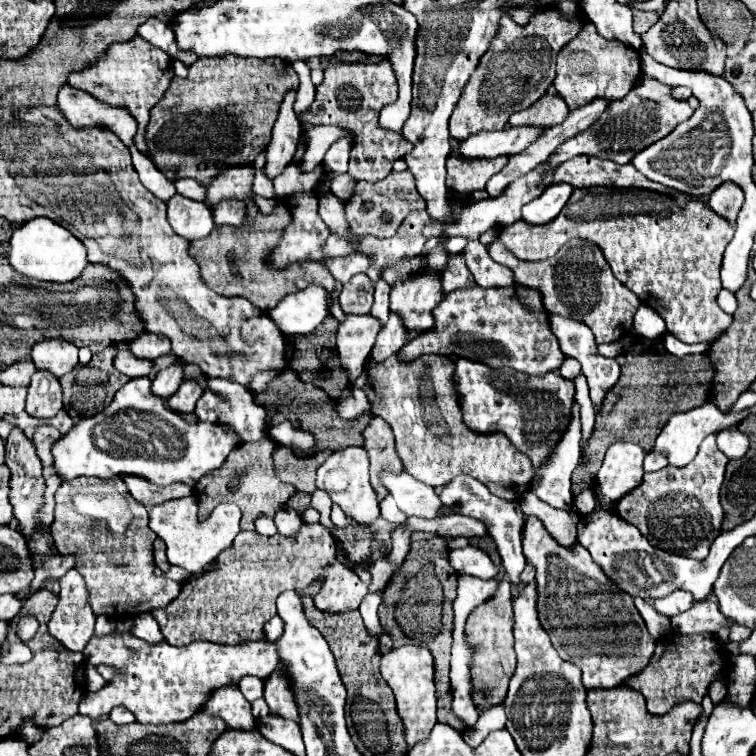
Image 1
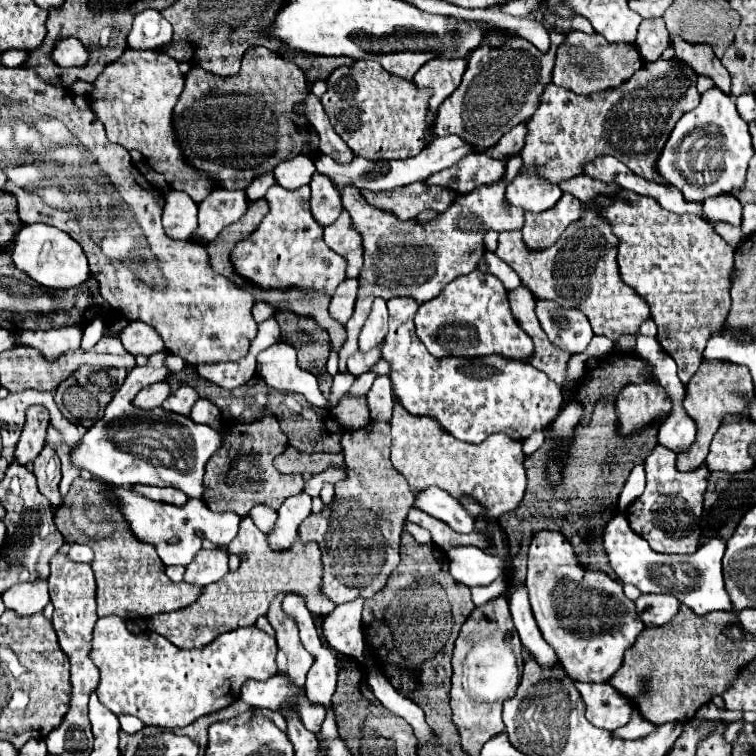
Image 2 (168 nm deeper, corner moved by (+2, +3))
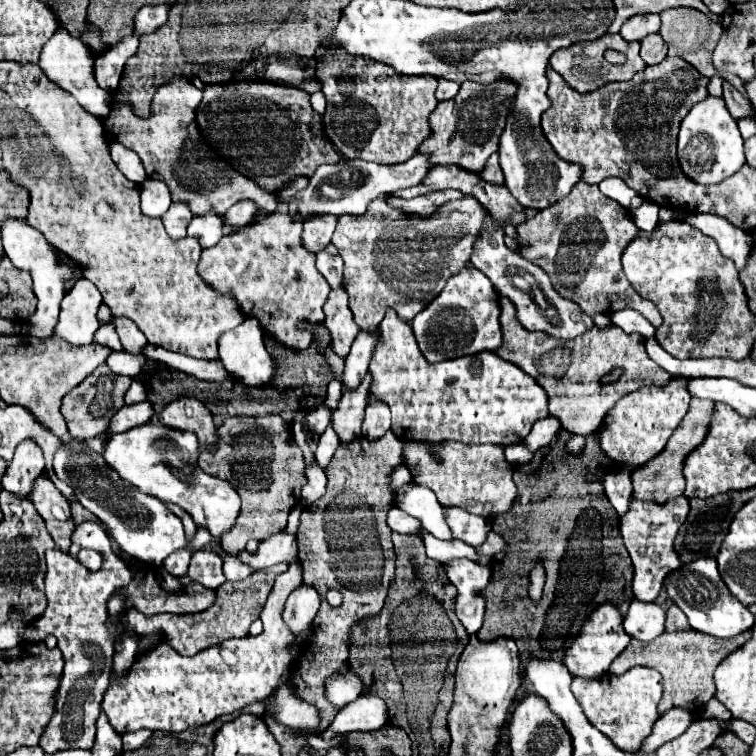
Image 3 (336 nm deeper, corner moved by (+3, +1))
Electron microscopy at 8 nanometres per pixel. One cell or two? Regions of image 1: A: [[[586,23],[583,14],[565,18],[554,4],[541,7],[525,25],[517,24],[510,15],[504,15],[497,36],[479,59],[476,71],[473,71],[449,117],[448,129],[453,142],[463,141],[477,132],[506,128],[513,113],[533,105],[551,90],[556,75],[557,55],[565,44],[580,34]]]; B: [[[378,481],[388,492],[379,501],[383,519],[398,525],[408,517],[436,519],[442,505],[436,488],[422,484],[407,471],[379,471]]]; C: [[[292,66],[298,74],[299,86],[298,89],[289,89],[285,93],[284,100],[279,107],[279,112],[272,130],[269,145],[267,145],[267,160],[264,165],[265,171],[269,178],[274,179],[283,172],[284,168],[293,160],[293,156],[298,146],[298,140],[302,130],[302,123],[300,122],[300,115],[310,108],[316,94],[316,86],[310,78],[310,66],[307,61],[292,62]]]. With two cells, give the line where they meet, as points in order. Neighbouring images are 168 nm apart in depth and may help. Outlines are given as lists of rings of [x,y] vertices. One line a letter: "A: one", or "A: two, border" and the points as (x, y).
A: one
B: two, border (388, 493), (395, 500), (396, 505), (408, 516)
C: two, border (298, 89), (293, 105), (298, 117)

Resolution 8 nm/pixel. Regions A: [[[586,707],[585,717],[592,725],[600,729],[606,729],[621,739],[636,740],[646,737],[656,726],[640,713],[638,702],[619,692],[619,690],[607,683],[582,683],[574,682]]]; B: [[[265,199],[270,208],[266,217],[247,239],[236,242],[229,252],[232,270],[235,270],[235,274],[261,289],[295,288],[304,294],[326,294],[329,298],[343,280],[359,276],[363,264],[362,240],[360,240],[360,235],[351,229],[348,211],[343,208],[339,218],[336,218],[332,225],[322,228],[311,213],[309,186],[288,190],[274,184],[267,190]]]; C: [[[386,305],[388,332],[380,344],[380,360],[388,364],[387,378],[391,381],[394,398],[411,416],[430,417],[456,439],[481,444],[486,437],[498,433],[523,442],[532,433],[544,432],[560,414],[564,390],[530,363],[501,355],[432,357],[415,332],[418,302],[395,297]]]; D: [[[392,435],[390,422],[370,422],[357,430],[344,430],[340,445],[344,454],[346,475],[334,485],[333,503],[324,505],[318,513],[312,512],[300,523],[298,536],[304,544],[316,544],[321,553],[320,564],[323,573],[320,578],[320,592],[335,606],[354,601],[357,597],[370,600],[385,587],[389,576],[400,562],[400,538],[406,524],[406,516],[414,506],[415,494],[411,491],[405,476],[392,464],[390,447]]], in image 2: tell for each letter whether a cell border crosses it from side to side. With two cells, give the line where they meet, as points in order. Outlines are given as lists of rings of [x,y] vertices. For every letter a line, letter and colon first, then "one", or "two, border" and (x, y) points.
A: two, border (638, 709), (631, 714), (630, 721), (626, 725), (612, 732)
B: two, border (324, 228), (322, 240), (331, 251), (343, 259), (346, 277)
C: one
D: one

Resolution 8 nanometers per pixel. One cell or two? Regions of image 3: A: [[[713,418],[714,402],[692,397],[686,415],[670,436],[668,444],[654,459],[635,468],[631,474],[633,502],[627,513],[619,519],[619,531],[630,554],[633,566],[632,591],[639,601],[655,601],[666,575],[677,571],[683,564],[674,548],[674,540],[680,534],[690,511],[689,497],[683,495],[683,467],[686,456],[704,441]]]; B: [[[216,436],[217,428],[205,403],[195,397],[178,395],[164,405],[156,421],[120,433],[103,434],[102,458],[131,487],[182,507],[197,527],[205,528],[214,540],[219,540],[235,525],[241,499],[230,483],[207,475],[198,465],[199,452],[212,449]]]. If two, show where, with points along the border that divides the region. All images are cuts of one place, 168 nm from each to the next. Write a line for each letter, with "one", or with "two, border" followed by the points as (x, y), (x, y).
A: two, border (682, 495), (670, 497), (663, 502), (657, 502), (653, 499), (635, 498), (633, 500)
B: two, border (156, 421), (163, 425), (171, 426), (174, 429), (190, 430), (197, 437), (199, 451)

